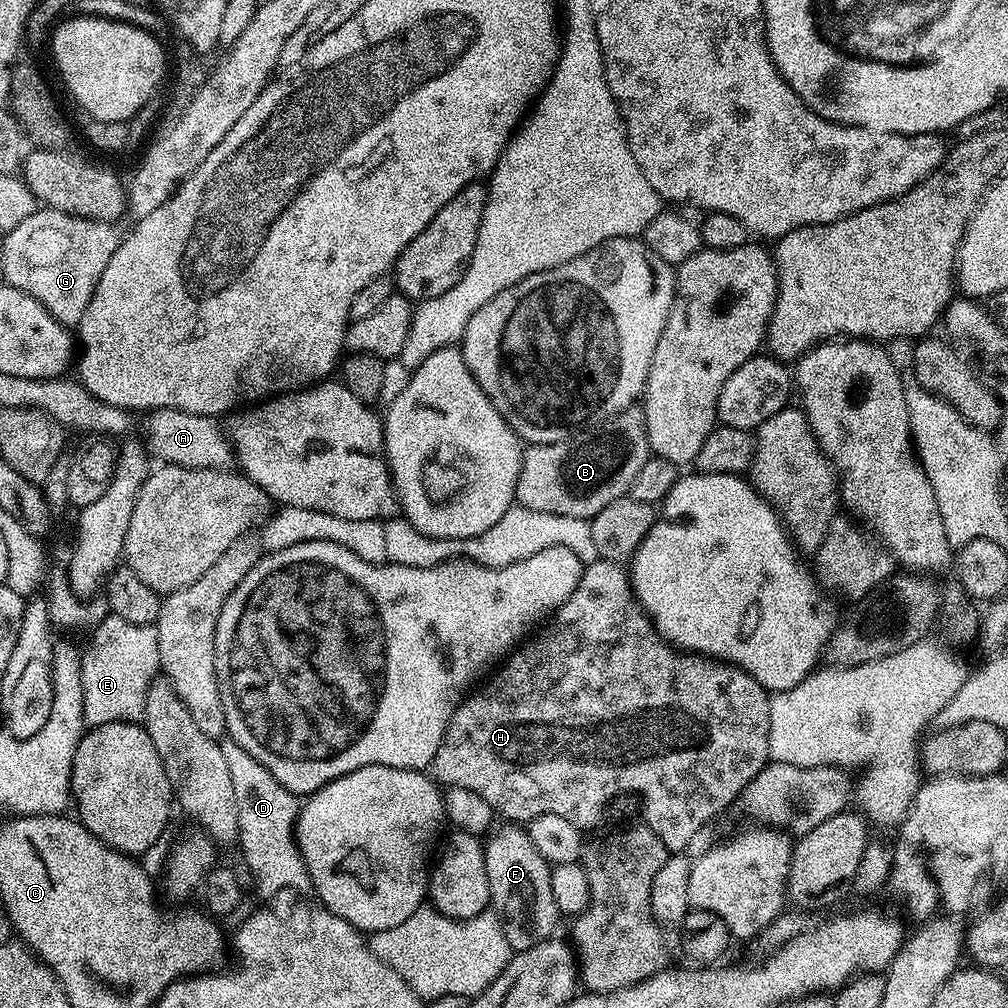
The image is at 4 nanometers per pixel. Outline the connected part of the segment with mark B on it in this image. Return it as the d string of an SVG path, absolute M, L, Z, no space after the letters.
M633 406L622 410L617 416L601 420L587 430L573 432L564 440L549 444L528 444L524 448L522 466L516 483L515 499L523 508L545 514L570 515L571 518L588 520L598 510L610 506L618 498L629 495L634 486L634 477L650 455L643 407Z

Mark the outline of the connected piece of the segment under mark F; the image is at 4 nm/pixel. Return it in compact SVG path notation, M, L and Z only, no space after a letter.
M516 822L501 825L501 828L493 827L483 841L486 878L490 878L491 907L500 918L506 942L513 953L518 953L549 939L555 933L552 931L556 928L558 913L554 890L550 886L552 868L542 854L538 854L534 842L530 842L527 827Z

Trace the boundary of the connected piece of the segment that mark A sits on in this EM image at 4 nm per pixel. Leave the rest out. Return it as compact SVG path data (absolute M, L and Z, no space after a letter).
M157 408L149 411L146 447L157 461L183 468L231 469L234 464L232 441L225 425L217 417L183 412L181 408Z

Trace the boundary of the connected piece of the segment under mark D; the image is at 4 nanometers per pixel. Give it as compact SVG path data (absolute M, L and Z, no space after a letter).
M227 738L219 741L226 766L230 766L230 783L234 785L234 799L238 804L238 847L252 872L260 875L260 892L271 898L282 888L304 890L309 887L308 865L296 842L296 819L300 817L301 801L258 758L246 754L238 742Z

